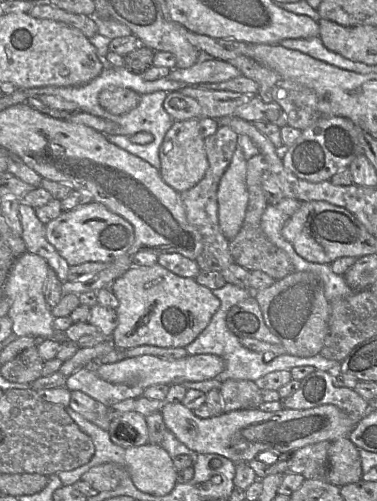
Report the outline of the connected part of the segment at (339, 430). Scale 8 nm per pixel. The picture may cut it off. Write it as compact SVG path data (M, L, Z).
M164 402L160 413L166 429L194 453L219 454L235 463L249 462L260 453L291 454L306 445L332 442L348 437L357 425L344 411L329 404L309 409L283 407L275 412L251 408L199 418L182 403Z

